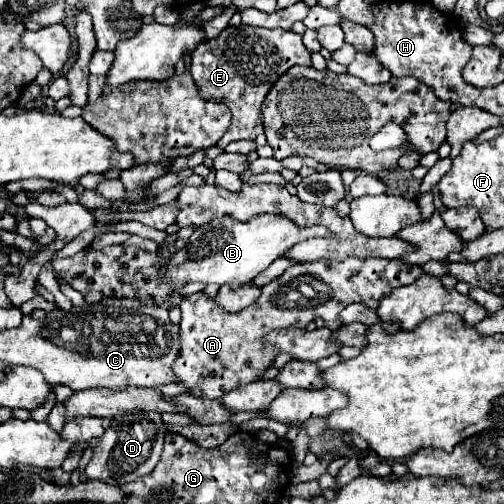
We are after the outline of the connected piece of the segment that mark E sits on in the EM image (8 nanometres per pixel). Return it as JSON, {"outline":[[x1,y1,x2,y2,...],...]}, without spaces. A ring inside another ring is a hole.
{"outline":[[247,25,227,27,217,39,201,43,191,53,191,75,201,97,221,101,233,113,229,129,217,143,221,149,231,141,255,139,263,133,261,103,275,79,293,65,311,65,311,59,301,43,301,35,285,29,259,29]]}

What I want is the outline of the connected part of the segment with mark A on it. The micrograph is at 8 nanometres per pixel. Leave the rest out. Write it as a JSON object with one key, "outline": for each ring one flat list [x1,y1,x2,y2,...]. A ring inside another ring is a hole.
{"outline":[[349,257,345,261,313,261,313,263,295,263,291,265,279,279,273,279,265,287,261,287,261,295,255,303,245,307,239,313,223,313,213,299,205,297,203,293,193,293,191,297,185,297,181,301,181,349,179,359,175,359,173,375,175,383,189,389,189,395,203,397,203,399,219,399,223,393,233,391,235,387,247,385,255,381,275,359,279,353,271,345,263,345,263,337,273,329,305,329,315,317,321,317,331,331,337,331,343,323,339,319,339,311,351,303,361,303,365,307,375,309,383,297,391,293,391,289,409,285,421,275,419,265,407,265,401,259,357,259]]}

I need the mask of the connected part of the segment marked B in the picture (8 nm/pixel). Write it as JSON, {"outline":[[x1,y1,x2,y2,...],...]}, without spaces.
{"outline":[[259,215,245,223,233,219,215,219,203,227,197,227,187,239,187,245,173,253,161,277,173,285,185,283,249,283,277,257,281,257,295,243,311,237,333,237,325,227,297,227,281,215]]}

